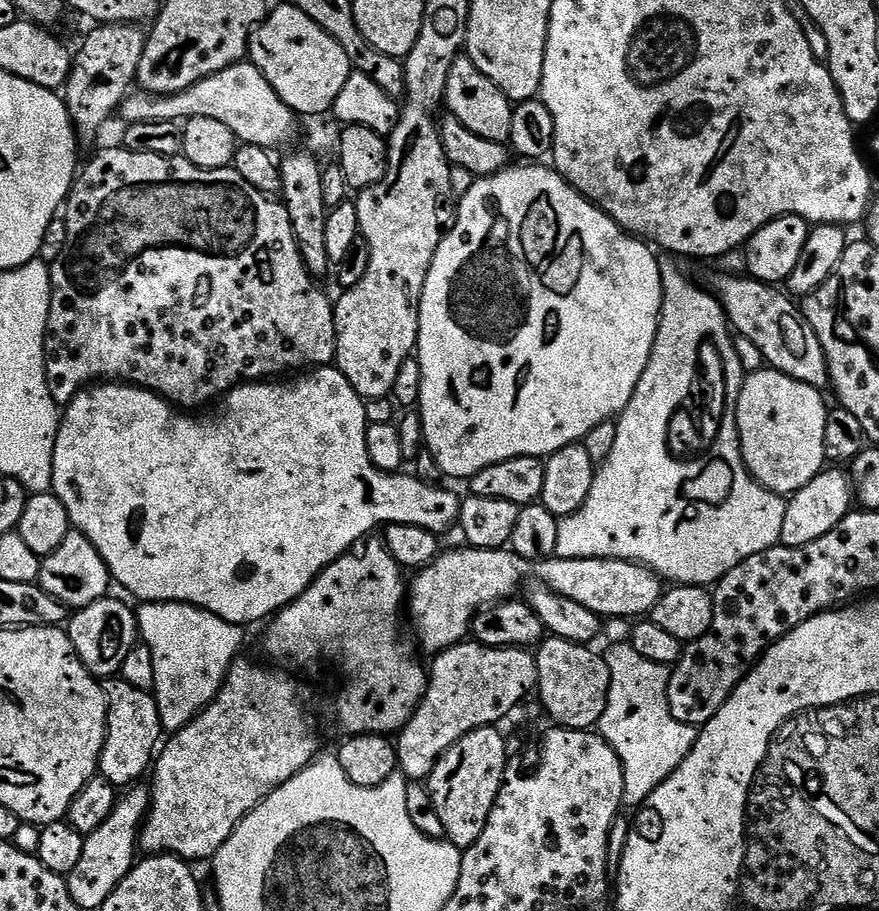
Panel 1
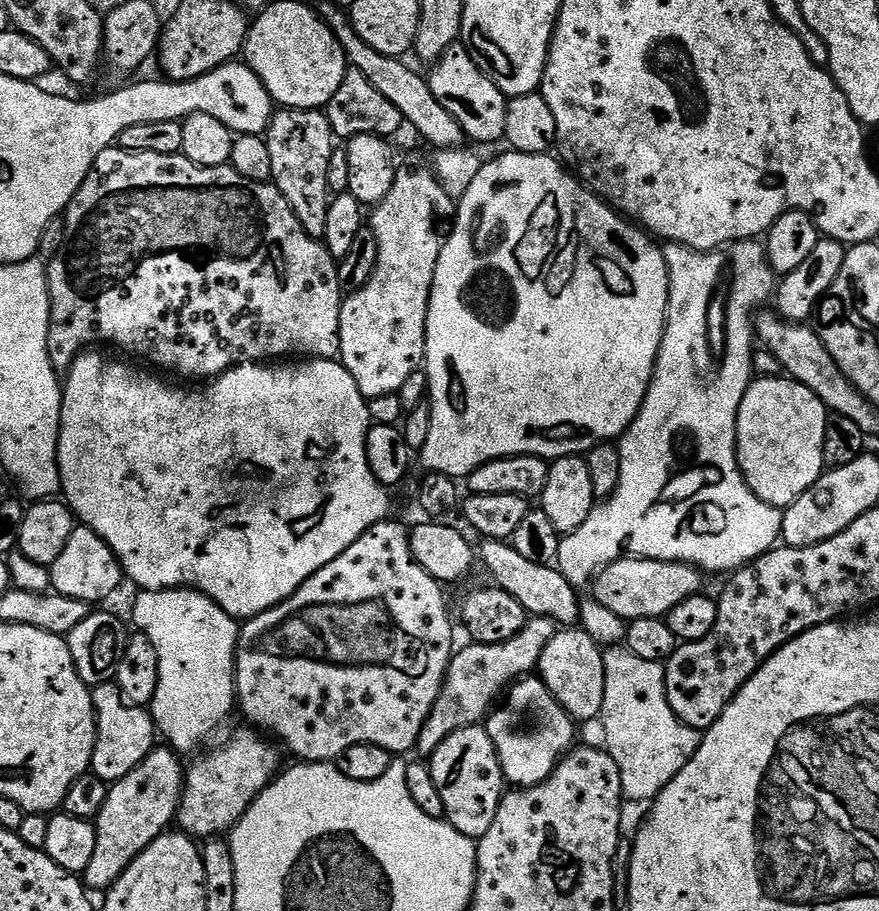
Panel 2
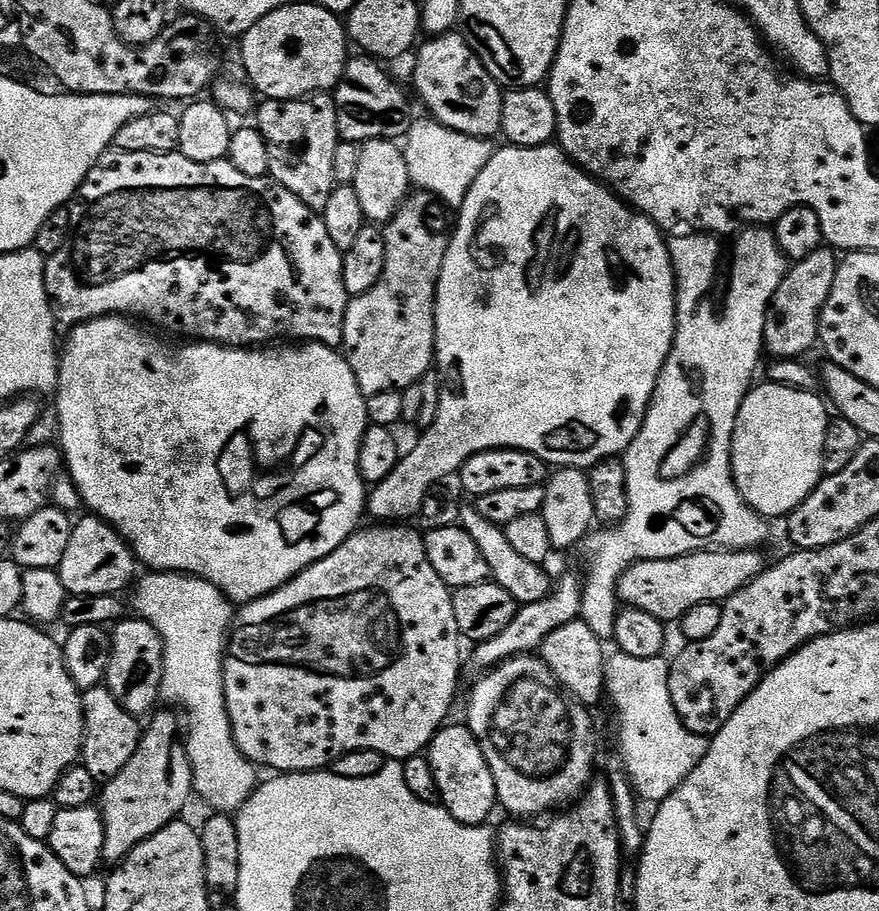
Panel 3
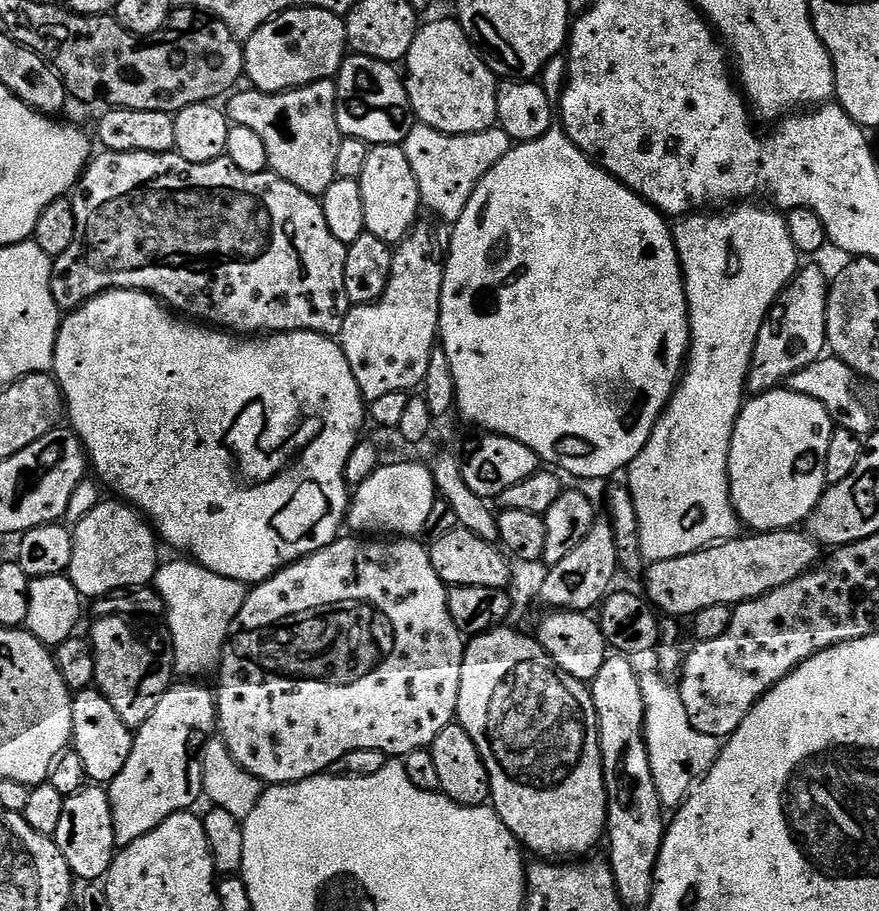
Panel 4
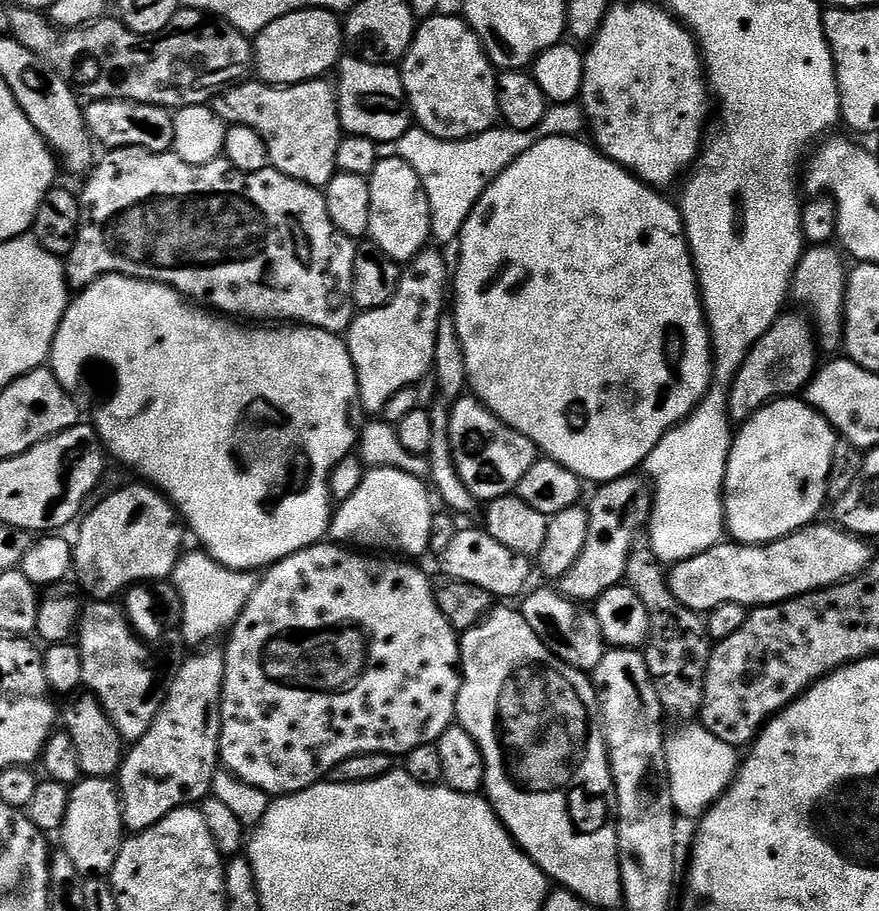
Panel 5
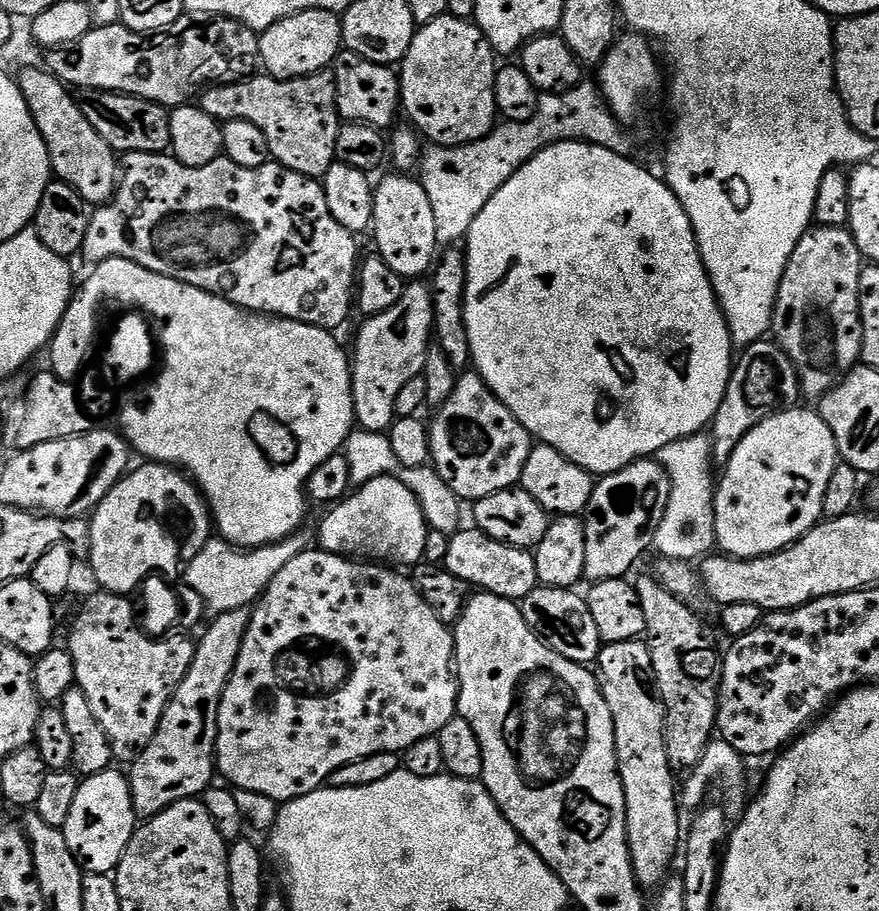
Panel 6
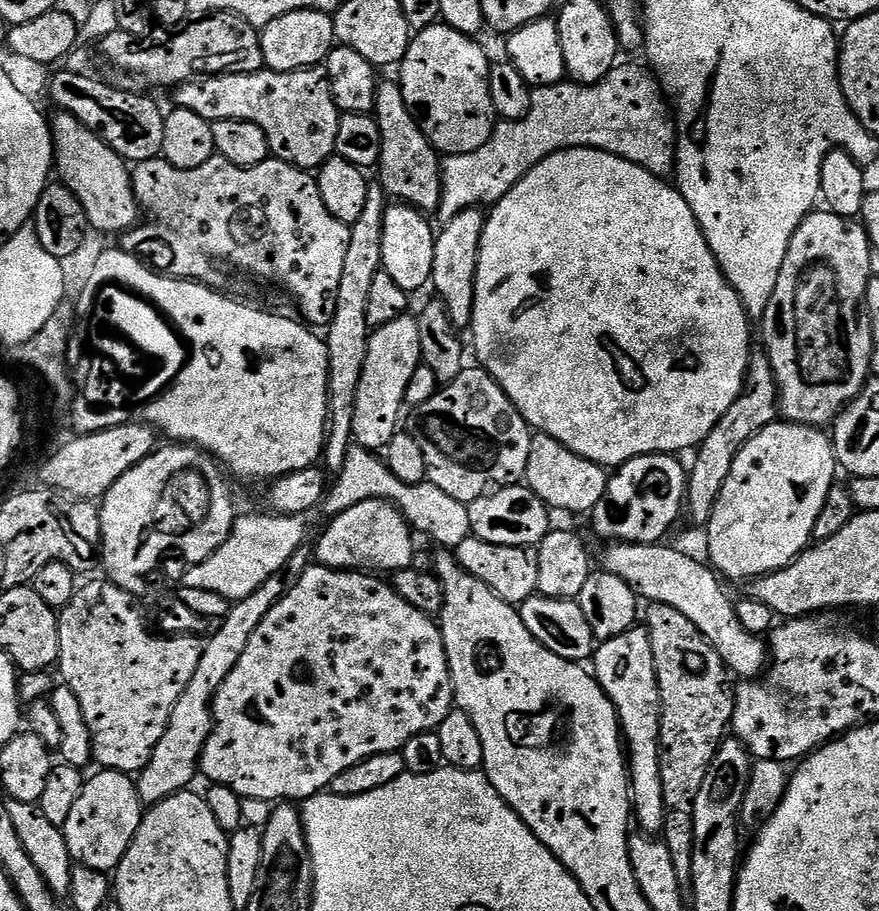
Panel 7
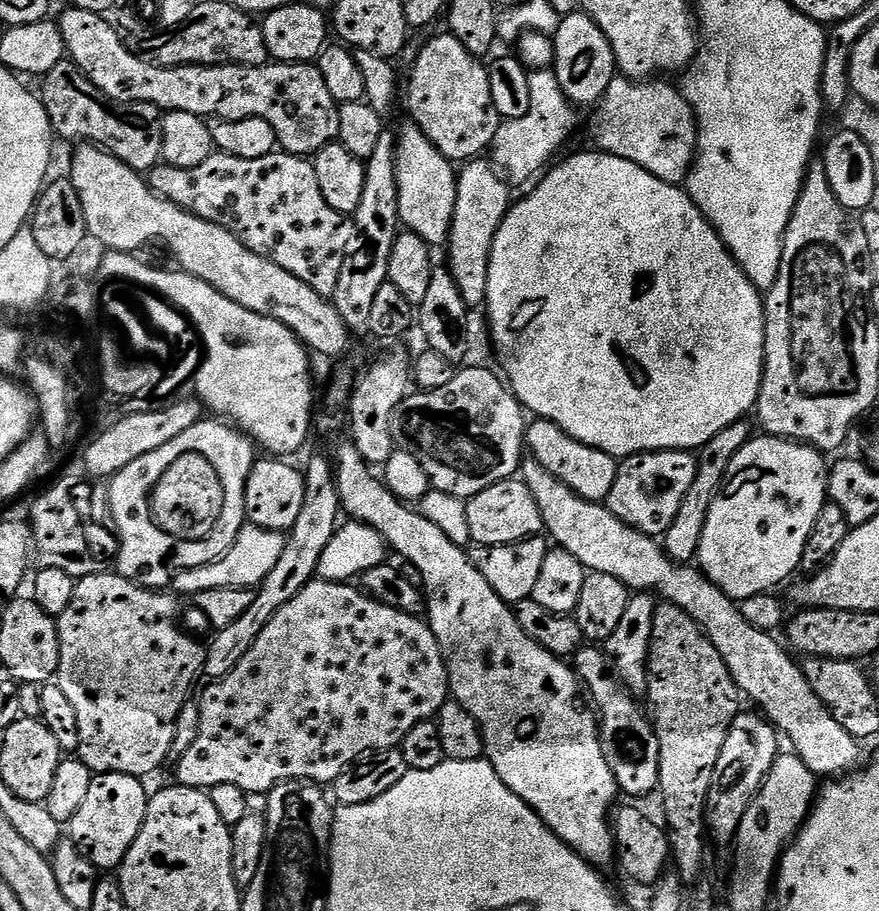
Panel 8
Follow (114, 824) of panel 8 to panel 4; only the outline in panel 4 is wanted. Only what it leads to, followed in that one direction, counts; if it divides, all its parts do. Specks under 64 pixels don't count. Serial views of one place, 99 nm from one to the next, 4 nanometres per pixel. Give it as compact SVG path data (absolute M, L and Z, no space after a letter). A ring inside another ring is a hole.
M86 786L78 794L67 797L62 806L62 819L58 822L54 839L77 881L96 882L107 877L112 858L118 851L114 838L112 807L107 791L100 786Z

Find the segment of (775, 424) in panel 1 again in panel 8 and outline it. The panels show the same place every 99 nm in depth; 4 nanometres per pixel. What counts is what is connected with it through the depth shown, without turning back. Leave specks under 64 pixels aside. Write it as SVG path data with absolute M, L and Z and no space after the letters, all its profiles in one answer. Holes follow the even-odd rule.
M767 434L757 435L734 454L728 478L720 488L718 498L714 498L714 506L710 506L698 553L698 564L704 575L730 599L739 602L754 594L772 592L792 571L800 568L800 559L806 550L810 530L814 530L818 510L822 510L828 500L830 464L824 460L827 460L825 453L819 448Z

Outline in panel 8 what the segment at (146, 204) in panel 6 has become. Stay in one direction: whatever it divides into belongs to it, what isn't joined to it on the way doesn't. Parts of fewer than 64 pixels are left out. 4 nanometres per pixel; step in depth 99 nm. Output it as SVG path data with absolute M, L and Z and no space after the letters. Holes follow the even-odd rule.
M216 150L213 151L210 158L206 158L206 162L202 162L202 166L194 166L193 168L179 168L161 162L152 169L150 183L152 189L160 196L164 196L170 202L174 202L180 208L184 208L190 214L194 214L206 222L214 222L218 226L230 230L251 252L282 266L282 270L294 274L294 278L302 278L302 282L306 282L306 286L318 290L320 296L330 298L334 294L334 290L338 290L338 274L342 274L342 262L346 258L350 242L356 239L356 221L349 218L345 213L334 210L334 206L330 206L330 202L326 202L326 198L322 198L322 189L318 186L316 165L311 159L303 156L291 156L289 152L283 150L271 152L266 158L234 158L230 154Z

